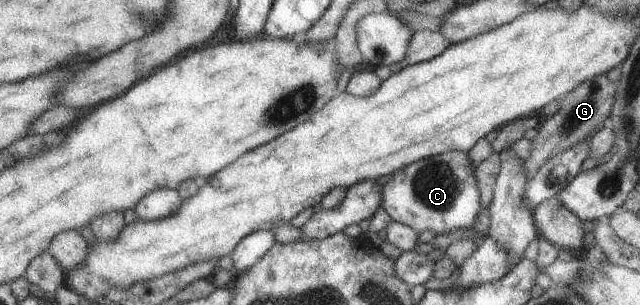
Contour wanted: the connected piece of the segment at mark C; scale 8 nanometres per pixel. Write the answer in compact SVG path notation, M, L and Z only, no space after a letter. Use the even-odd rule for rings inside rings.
M446 151L411 162L383 179L381 207L392 221L417 233L430 231L436 236L453 229L472 229L481 209L474 169L469 156L462 151Z

